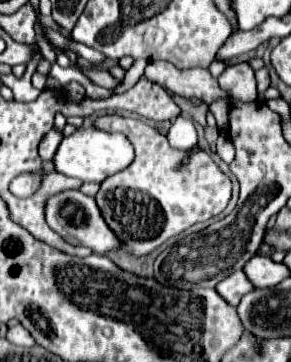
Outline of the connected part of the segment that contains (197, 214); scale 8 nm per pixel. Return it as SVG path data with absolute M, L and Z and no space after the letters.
M103 115L93 123L101 131L121 131L135 147L135 161L127 169L107 177L101 183L95 201L107 221L107 225L119 235L125 249L135 255L147 255L169 237L189 229L195 223L217 217L231 199L231 181L213 159L197 151L189 163L183 163L185 151L173 149L165 135L145 125L139 119L121 115Z

